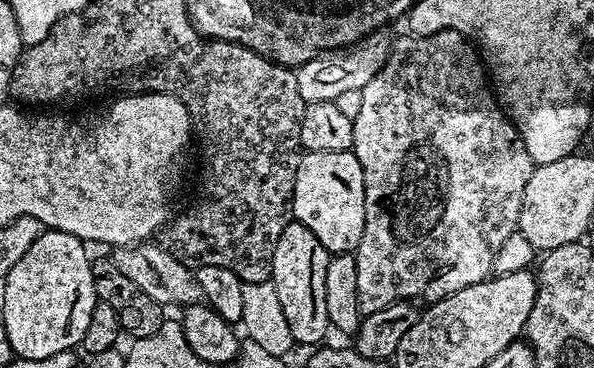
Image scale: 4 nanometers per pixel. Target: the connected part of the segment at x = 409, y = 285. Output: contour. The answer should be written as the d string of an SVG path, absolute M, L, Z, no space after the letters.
M441 30L428 36L416 34L405 37L396 39L394 46L392 42L386 55L386 63L382 65L380 72L376 72L376 76L372 76L372 80L368 80L368 84L364 84L364 88L361 90L362 95L360 96L360 112L356 112L354 117L353 152L356 160L360 160L360 168L364 172L364 236L360 236L360 244L354 254L354 259L356 260L356 288L360 292L360 308L363 315L380 312L380 308L388 308L388 304L419 300L418 298L423 298L423 303L426 304L439 302L444 296L448 296L452 292L460 292L460 288L468 288L468 284L480 284L484 279L491 277L494 274L493 261L496 260L497 252L504 245L504 240L508 240L508 236L512 236L512 232L518 229L520 212L524 204L524 188L528 188L528 179L532 177L532 172L535 168L532 156L528 156L528 148L524 148L524 140L520 136L520 132L510 123L509 118L506 117L506 111L498 105L498 99L494 97L494 91L488 81L488 71L474 43L465 34L455 30Z

